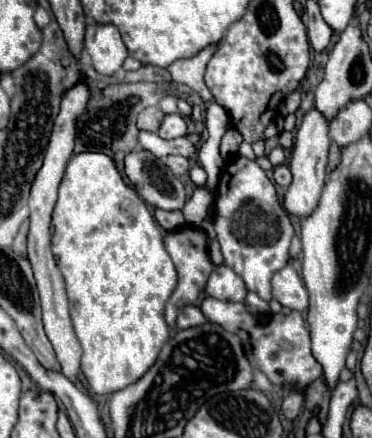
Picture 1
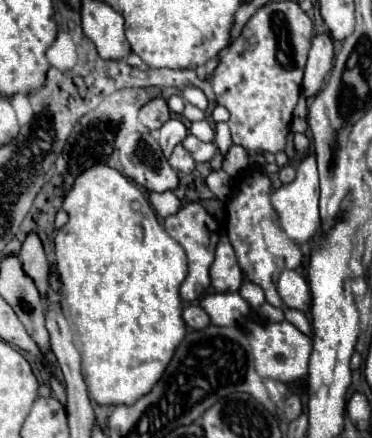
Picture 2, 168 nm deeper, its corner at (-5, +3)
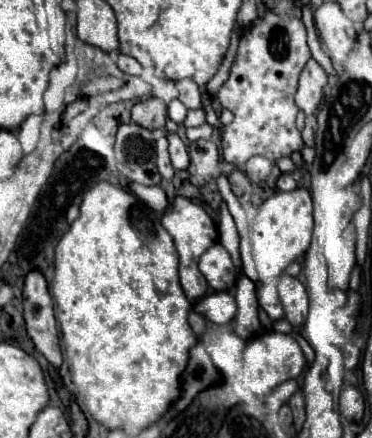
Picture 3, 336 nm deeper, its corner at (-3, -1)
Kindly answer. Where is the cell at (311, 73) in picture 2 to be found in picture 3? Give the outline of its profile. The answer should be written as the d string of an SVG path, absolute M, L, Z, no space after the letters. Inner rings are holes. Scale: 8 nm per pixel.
M310 59L300 75L300 87L296 91L296 105L304 111L308 121L314 119L314 115L318 111L324 85L326 85L324 69L314 59Z

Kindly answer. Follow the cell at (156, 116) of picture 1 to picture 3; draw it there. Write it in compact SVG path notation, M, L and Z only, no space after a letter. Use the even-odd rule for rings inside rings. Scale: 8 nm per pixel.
M150 97L144 101L138 101L132 107L132 121L146 127L146 129L164 129L166 123L166 103L162 99Z

